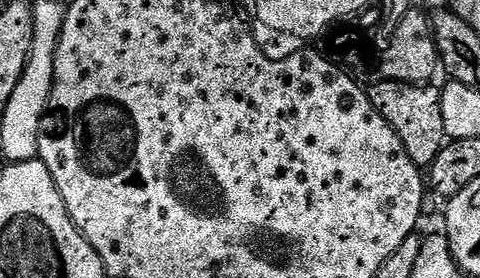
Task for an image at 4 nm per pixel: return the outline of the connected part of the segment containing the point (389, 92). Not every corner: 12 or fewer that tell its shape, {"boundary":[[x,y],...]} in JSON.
{"boundary":[[375,81],[369,101],[421,169],[448,142],[435,85]]}

